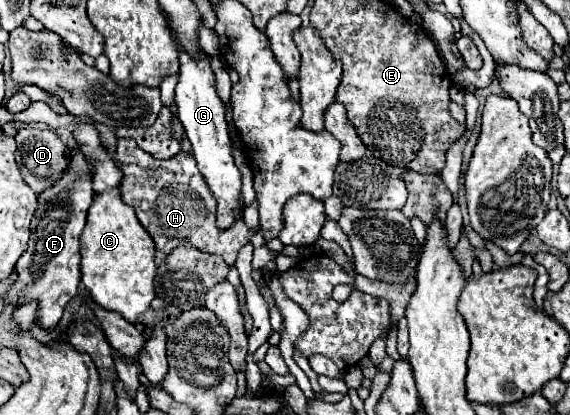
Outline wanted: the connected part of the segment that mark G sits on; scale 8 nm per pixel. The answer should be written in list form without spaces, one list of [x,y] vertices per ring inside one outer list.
[[[179,47],[179,61],[181,69],[175,89],[179,121],[185,127],[187,139],[193,143],[193,157],[197,161],[197,167],[201,169],[201,175],[205,177],[205,183],[217,201],[217,229],[225,231],[229,229],[229,225],[241,219],[241,171],[237,169],[231,155],[231,137],[225,121],[225,105],[215,91],[215,75],[211,71],[209,55],[193,59]]]

